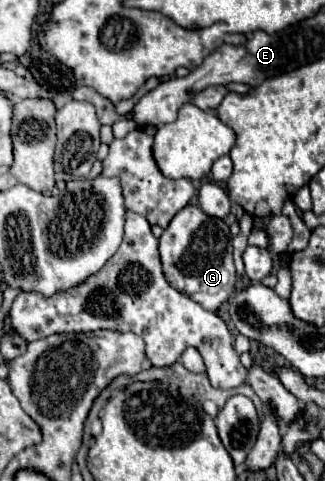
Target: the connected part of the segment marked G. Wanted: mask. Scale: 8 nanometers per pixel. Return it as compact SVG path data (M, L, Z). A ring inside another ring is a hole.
M187 204L175 214L159 236L159 254L165 280L205 310L215 312L235 292L235 264L229 226L221 218L207 216L197 204Z

